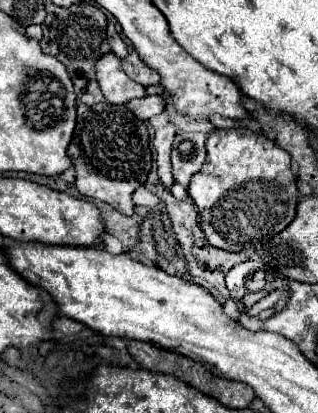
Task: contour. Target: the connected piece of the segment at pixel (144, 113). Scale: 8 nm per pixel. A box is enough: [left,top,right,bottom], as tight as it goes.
[127,96,165,122]

